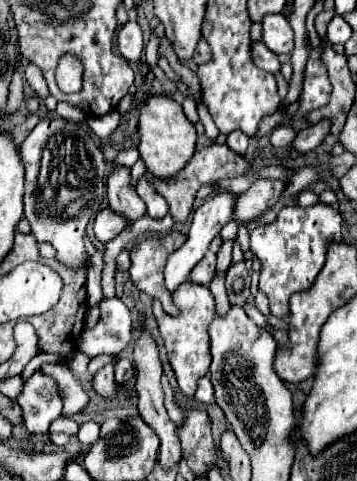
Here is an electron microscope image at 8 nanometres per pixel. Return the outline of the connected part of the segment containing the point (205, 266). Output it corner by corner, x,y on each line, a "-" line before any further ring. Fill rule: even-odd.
207,251
207,255
193,267
189,277
199,285
207,285
209,287
211,281
213,281
213,275
215,275
215,253

